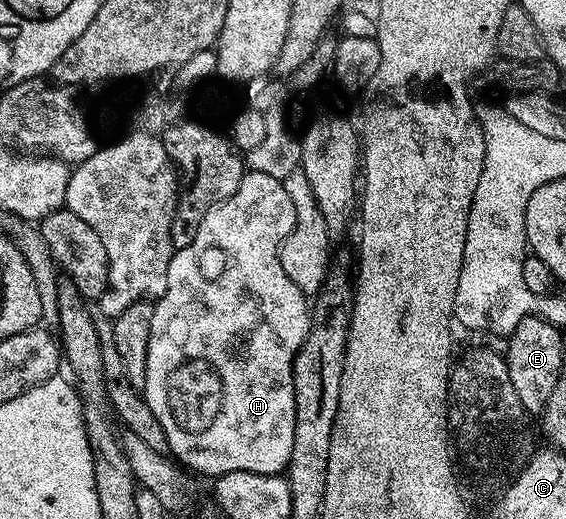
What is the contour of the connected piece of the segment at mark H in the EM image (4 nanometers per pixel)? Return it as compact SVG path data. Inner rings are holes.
M244 172L241 187L229 195L221 203L217 203L201 219L201 227L197 227L197 235L193 235L193 243L184 249L175 249L171 254L169 275L165 291L154 302L153 327L149 327L149 355L145 363L145 387L141 391L149 403L149 411L157 415L157 423L165 431L167 448L170 456L180 466L186 467L192 474L208 473L211 479L225 475L229 471L249 471L257 475L282 474L289 463L289 455L293 455L293 435L295 434L295 388L293 387L293 367L297 351L305 343L307 334L311 332L313 313L307 310L308 294L303 293L285 275L285 267L281 267L279 244L293 231L295 212L293 202L285 192L283 182L273 179L273 175Z

